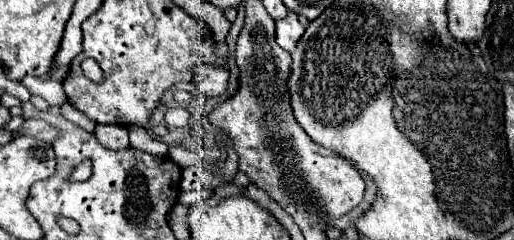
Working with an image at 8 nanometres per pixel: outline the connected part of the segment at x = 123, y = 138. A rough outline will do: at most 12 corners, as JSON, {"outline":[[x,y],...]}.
{"outline":[[100,126],[94,134],[106,148],[120,150],[128,144],[122,126]]}

